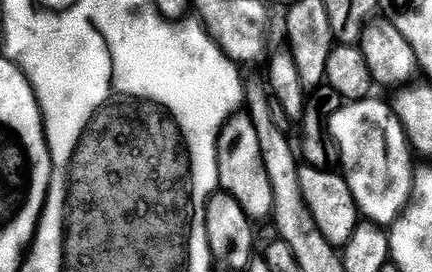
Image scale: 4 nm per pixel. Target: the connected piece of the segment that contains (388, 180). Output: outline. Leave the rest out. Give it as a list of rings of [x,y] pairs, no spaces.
[[[374,99],[351,100],[343,103],[342,108],[330,116],[330,137],[338,147],[340,172],[351,188],[352,198],[355,199],[359,213],[369,223],[389,226],[396,223],[414,199],[416,156],[393,107],[382,100]]]

